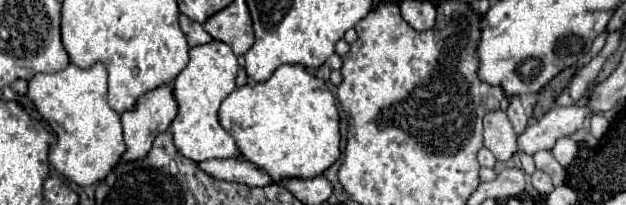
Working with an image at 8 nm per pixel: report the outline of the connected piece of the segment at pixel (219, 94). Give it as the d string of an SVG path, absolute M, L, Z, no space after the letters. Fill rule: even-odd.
M210 41L208 45L198 45L190 49L190 63L174 79L174 97L178 101L178 115L170 125L176 149L196 161L208 159L238 159L240 151L230 133L226 133L218 123L220 103L236 89L238 59L232 49L222 41Z

